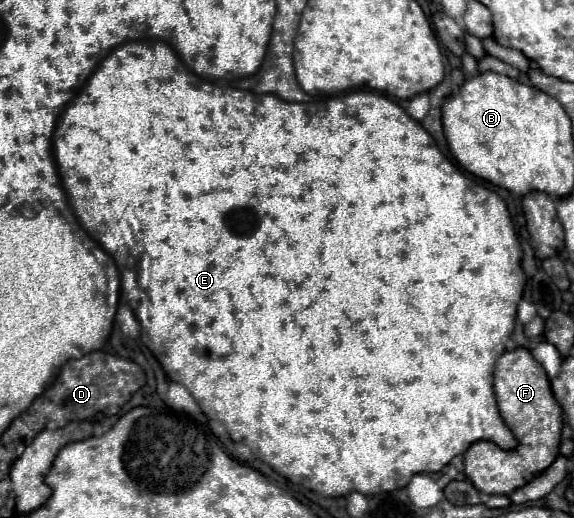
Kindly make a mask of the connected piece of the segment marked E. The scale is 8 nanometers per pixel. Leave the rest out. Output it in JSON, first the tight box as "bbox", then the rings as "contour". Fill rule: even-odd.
{"bbox":[52,41,526,497],"contour":[[[132,41],[132,43],[124,43],[124,45],[120,45],[120,47],[116,47],[116,49],[114,49],[114,51],[112,51],[112,53],[110,53],[110,55],[108,55],[108,57],[106,57],[106,59],[104,59],[104,63],[102,63],[102,65],[100,65],[100,69],[98,69],[98,71],[96,71],[96,73],[94,73],[94,75],[92,75],[92,77],[90,77],[90,81],[88,81],[88,87],[86,87],[86,91],[84,91],[84,89],[82,89],[82,91],[80,91],[80,93],[78,93],[78,95],[76,95],[76,97],[78,97],[78,99],[74,99],[74,101],[72,101],[72,103],[70,103],[70,105],[68,105],[68,109],[66,109],[66,113],[64,113],[64,117],[62,117],[62,119],[60,119],[60,121],[58,121],[58,129],[55,129],[55,131],[54,131],[54,137],[52,137],[52,141],[54,141],[54,155],[56,155],[56,161],[58,161],[58,171],[60,171],[60,175],[62,175],[62,179],[64,179],[64,181],[62,181],[62,185],[64,185],[64,189],[66,189],[66,193],[68,193],[68,195],[70,195],[70,199],[72,199],[72,205],[74,205],[74,211],[76,211],[76,215],[78,215],[78,219],[80,219],[80,223],[82,223],[82,225],[84,225],[84,229],[86,229],[86,231],[88,231],[88,235],[90,235],[90,237],[92,237],[92,239],[96,239],[96,241],[98,241],[98,243],[100,243],[100,245],[102,245],[102,247],[104,247],[104,249],[106,249],[106,251],[108,251],[108,253],[110,253],[110,255],[112,255],[112,257],[114,257],[114,261],[116,261],[116,265],[118,265],[118,271],[120,271],[120,279],[121,279],[121,295],[122,295],[122,297],[124,297],[124,299],[126,299],[126,301],[127,301],[127,303],[128,303],[128,305],[130,305],[130,309],[132,309],[132,311],[134,311],[134,315],[136,315],[136,319],[138,319],[138,323],[140,323],[140,327],[141,327],[141,329],[142,329],[142,330],[141,330],[141,339],[142,339],[142,343],[144,343],[144,345],[146,345],[146,347],[148,347],[148,349],[149,349],[149,350],[150,350],[150,351],[151,351],[151,352],[152,352],[152,353],[153,353],[153,355],[154,355],[154,357],[156,357],[156,359],[158,359],[158,361],[160,361],[160,363],[162,363],[162,367],[163,367],[163,369],[164,369],[164,371],[165,371],[165,372],[166,372],[166,374],[167,374],[167,377],[168,377],[168,379],[169,379],[169,387],[168,387],[168,389],[170,389],[170,383],[182,383],[182,385],[184,385],[184,387],[186,387],[186,389],[188,389],[188,391],[190,391],[190,395],[192,395],[192,397],[194,397],[194,399],[196,399],[196,403],[198,403],[198,407],[200,407],[200,411],[198,411],[198,413],[196,413],[196,415],[190,415],[190,417],[192,417],[192,419],[194,419],[194,421],[198,421],[198,422],[200,422],[200,423],[202,423],[202,424],[205,424],[205,423],[206,423],[206,418],[207,418],[207,419],[208,419],[208,420],[211,420],[211,419],[216,419],[216,421],[222,421],[222,423],[224,423],[224,427],[226,427],[226,429],[228,429],[228,433],[229,433],[229,436],[230,436],[230,438],[231,438],[231,439],[232,439],[232,441],[236,441],[236,443],[246,443],[246,445],[248,445],[248,447],[250,447],[250,451],[252,451],[252,453],[254,453],[254,455],[256,455],[256,457],[257,457],[257,458],[258,458],[258,459],[260,459],[260,461],[263,461],[263,462],[264,462],[264,463],[266,463],[266,465],[270,465],[270,467],[272,467],[272,469],[274,469],[274,471],[276,471],[276,473],[279,473],[279,474],[280,474],[280,475],[281,475],[281,476],[282,476],[282,477],[284,477],[284,478],[286,478],[286,479],[287,479],[287,480],[290,480],[290,482],[291,482],[291,483],[294,483],[294,484],[299,484],[299,483],[302,483],[302,485],[304,485],[304,487],[306,487],[306,489],[308,489],[308,490],[312,490],[312,491],[314,491],[314,492],[316,492],[316,493],[322,493],[322,496],[324,496],[324,497],[344,497],[344,495],[348,495],[348,493],[352,493],[352,491],[358,491],[358,493],[362,493],[362,495],[374,495],[374,493],[380,493],[380,492],[384,492],[384,491],[386,491],[386,492],[390,492],[390,491],[393,491],[393,490],[395,490],[395,489],[400,489],[400,487],[406,487],[406,485],[408,485],[408,479],[412,479],[412,475],[416,475],[416,473],[438,473],[438,471],[442,471],[442,469],[444,469],[444,467],[446,467],[446,465],[448,465],[448,463],[450,463],[450,461],[452,461],[452,459],[454,459],[454,457],[456,457],[456,455],[462,455],[462,453],[464,453],[464,451],[468,451],[468,447],[470,447],[470,445],[472,445],[472,443],[476,443],[476,441],[480,441],[480,439],[484,439],[484,441],[492,441],[492,443],[496,443],[496,445],[498,445],[498,447],[502,447],[502,449],[514,449],[514,447],[516,447],[516,445],[518,445],[518,441],[516,441],[516,437],[514,437],[514,435],[512,435],[512,431],[510,431],[510,429],[508,429],[508,427],[506,427],[506,423],[504,423],[504,421],[502,421],[502,417],[500,417],[500,413],[498,413],[498,405],[496,405],[496,397],[494,397],[494,367],[496,367],[496,361],[498,361],[498,359],[500,359],[500,355],[502,355],[502,353],[504,353],[504,351],[506,351],[506,341],[508,341],[508,339],[510,339],[510,336],[511,336],[511,334],[512,334],[512,332],[513,332],[513,329],[514,329],[514,324],[515,324],[515,321],[516,321],[516,311],[517,311],[517,307],[518,307],[518,303],[520,303],[520,299],[522,299],[522,297],[523,297],[523,291],[524,291],[524,286],[525,286],[525,283],[526,283],[526,275],[525,275],[525,274],[524,274],[524,272],[523,272],[523,269],[522,269],[522,265],[521,265],[521,259],[522,259],[522,248],[521,248],[521,245],[520,245],[520,242],[519,242],[519,240],[518,240],[518,236],[517,236],[517,234],[516,234],[516,231],[515,231],[515,229],[514,229],[514,222],[513,222],[513,220],[512,220],[512,218],[511,218],[511,216],[510,216],[510,214],[509,214],[509,211],[508,211],[508,208],[507,208],[507,205],[506,205],[506,203],[505,203],[505,202],[504,202],[504,201],[502,201],[502,199],[500,199],[500,197],[498,197],[498,195],[496,195],[496,193],[495,193],[495,192],[494,192],[494,191],[491,191],[491,190],[490,190],[490,189],[488,189],[488,188],[486,188],[486,187],[484,187],[484,186],[483,186],[483,187],[482,187],[482,185],[480,185],[480,184],[478,184],[478,183],[476,183],[476,181],[472,181],[472,179],[468,179],[468,176],[466,176],[466,175],[463,175],[463,171],[458,171],[458,169],[456,169],[456,167],[454,167],[454,165],[453,165],[453,164],[452,164],[452,163],[450,163],[450,161],[448,161],[448,159],[446,159],[446,157],[444,157],[444,155],[442,155],[442,153],[440,153],[440,149],[438,149],[438,147],[436,147],[436,145],[434,145],[434,141],[432,141],[432,137],[430,137],[430,135],[428,135],[428,131],[426,131],[426,129],[424,129],[424,127],[422,127],[422,125],[420,125],[420,123],[418,123],[418,121],[416,121],[416,119],[412,119],[412,117],[410,117],[410,115],[408,115],[408,113],[406,113],[406,111],[404,111],[404,109],[402,109],[402,107],[401,107],[401,106],[399,106],[399,105],[398,105],[398,104],[397,104],[397,103],[396,103],[396,102],[395,102],[395,101],[393,101],[393,100],[391,100],[391,99],[390,99],[390,98],[389,98],[389,97],[387,97],[387,96],[386,96],[386,95],[383,95],[383,94],[381,94],[381,93],[379,93],[379,92],[375,92],[375,91],[372,91],[372,90],[366,90],[366,89],[357,89],[357,90],[353,90],[353,91],[352,91],[352,92],[347,92],[347,93],[345,93],[345,94],[344,94],[344,95],[338,95],[338,96],[333,96],[333,97],[330,97],[330,98],[329,98],[329,99],[328,99],[328,101],[320,101],[320,103],[288,103],[288,101],[284,101],[284,99],[280,99],[280,97],[276,97],[276,95],[270,95],[270,93],[268,93],[268,95],[256,95],[256,93],[250,93],[250,91],[242,91],[242,89],[234,89],[234,87],[220,87],[220,85],[214,85],[214,83],[212,83],[212,81],[206,81],[206,79],[202,79],[202,77],[198,77],[198,75],[194,75],[194,73],[192,73],[192,71],[190,71],[190,69],[188,69],[188,67],[186,67],[186,65],[184,65],[184,63],[182,63],[182,59],[180,59],[180,57],[178,57],[178,55],[176,55],[176,51],[174,51],[174,49],[172,49],[172,47],[168,47],[168,45],[166,45],[166,43],[164,43],[164,41],[150,41],[150,43],[142,43],[142,41]],[[132,271],[136,271],[136,273],[138,273],[138,271],[140,271],[140,277],[146,277],[146,279],[132,279]]]}

